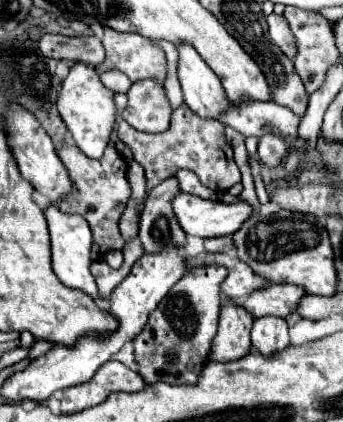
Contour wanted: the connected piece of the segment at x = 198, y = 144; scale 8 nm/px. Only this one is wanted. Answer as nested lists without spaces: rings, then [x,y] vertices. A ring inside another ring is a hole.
[[[183,104],[172,112],[171,127],[165,133],[143,133],[133,129],[127,121],[119,121],[117,135],[129,149],[133,149],[135,161],[143,167],[147,193],[153,187],[157,187],[163,179],[173,177],[179,169],[189,169],[197,173],[201,183],[213,191],[227,191],[231,185],[241,183],[241,171],[233,161],[233,151],[231,161],[227,159],[229,145],[225,141],[223,129],[223,123],[201,121],[186,104]]]

